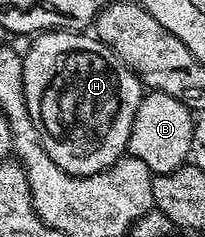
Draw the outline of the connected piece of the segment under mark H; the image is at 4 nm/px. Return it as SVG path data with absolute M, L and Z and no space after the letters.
M79 30L41 32L22 53L25 102L39 127L45 154L71 176L104 172L123 159L145 85L94 35Z

